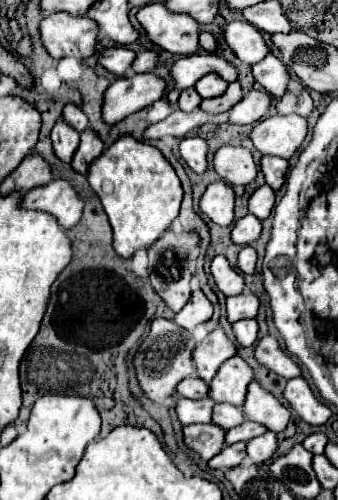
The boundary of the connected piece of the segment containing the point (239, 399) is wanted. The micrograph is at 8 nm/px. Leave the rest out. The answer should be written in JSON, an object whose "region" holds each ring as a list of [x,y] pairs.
{"region":[[[241,356],[229,358],[215,378],[209,382],[209,398],[213,402],[227,402],[241,406],[245,402],[245,392],[253,380],[253,370]]]}

